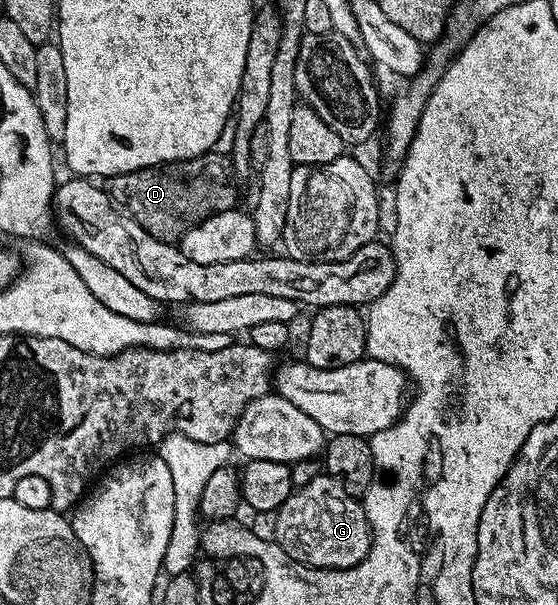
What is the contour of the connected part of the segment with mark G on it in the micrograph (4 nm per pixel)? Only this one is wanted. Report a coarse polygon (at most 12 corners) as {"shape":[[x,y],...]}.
{"shape":[[328,472],[275,511],[294,562],[346,570],[369,555],[364,505]]}

